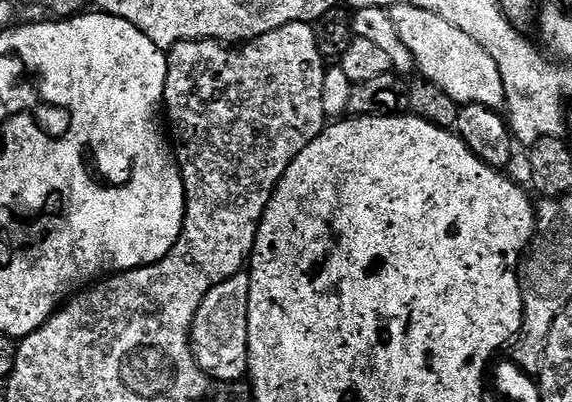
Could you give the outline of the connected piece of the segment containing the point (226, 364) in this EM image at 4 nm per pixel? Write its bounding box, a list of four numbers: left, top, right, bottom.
[191,273,251,383]

